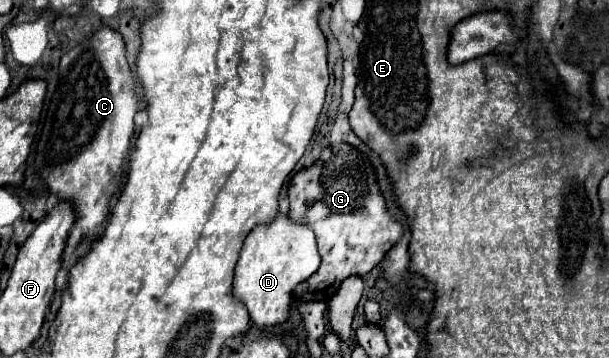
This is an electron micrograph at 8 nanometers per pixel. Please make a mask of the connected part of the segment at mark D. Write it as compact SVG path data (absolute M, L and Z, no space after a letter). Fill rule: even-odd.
M277 213L267 225L257 225L241 249L239 263L235 267L233 293L243 301L251 319L259 327L283 323L289 317L289 305L293 301L291 291L311 277L319 269L319 253L315 233L303 221L295 221L289 215Z

